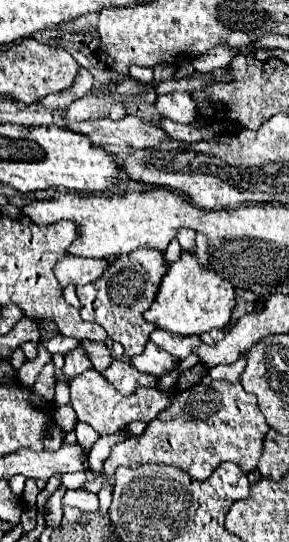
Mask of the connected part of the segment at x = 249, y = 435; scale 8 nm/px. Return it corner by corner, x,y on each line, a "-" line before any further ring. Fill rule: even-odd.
213,380
209,386
199,384
175,396
171,406
151,420
141,436
113,446
111,456
105,460
103,476
99,476
95,484
101,486
103,480
113,484
113,474
119,466
137,468
145,462
179,466
195,480
207,480
223,462
235,462
249,474
259,464
267,430
269,426
257,406
257,398
245,392
239,382

